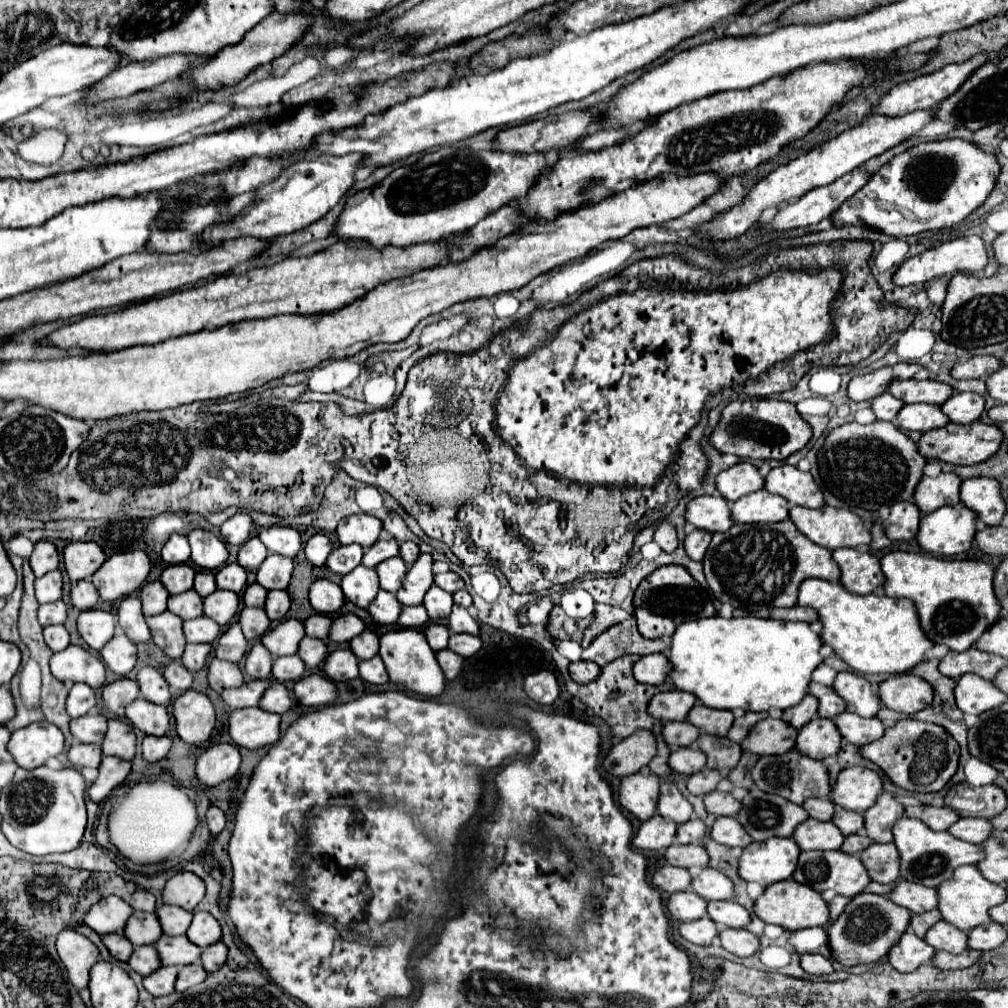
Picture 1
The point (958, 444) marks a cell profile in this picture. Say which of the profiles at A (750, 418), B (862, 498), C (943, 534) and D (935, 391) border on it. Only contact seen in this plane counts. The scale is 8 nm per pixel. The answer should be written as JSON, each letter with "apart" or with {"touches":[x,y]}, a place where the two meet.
{"A":"apart","B":{"touches":[920,453]},"C":"apart","D":"apart"}

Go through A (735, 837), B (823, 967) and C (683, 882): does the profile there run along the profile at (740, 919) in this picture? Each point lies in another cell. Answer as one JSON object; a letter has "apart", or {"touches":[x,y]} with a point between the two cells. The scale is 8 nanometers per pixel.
{"A":"apart","B":"apart","C":"apart"}

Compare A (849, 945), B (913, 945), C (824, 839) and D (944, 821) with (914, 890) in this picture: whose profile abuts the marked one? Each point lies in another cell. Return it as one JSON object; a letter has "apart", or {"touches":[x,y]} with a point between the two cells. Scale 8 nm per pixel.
{"A":{"touches":[898,905]},"B":"apart","C":"apart","D":"apart"}

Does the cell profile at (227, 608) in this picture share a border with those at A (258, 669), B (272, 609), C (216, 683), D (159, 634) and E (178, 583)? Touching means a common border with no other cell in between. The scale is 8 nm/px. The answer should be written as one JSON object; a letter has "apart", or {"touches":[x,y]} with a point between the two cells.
{"A":"apart","B":"apart","C":"apart","D":"apart","E":"apart"}

